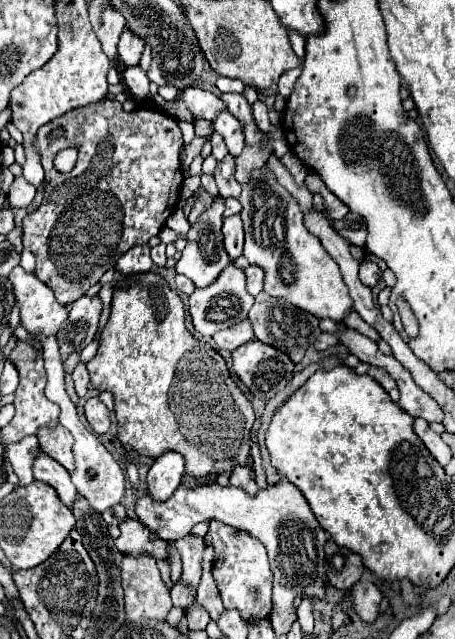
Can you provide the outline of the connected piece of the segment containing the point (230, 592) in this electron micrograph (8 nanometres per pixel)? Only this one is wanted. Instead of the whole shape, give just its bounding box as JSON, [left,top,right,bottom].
[204,521,272,621]

